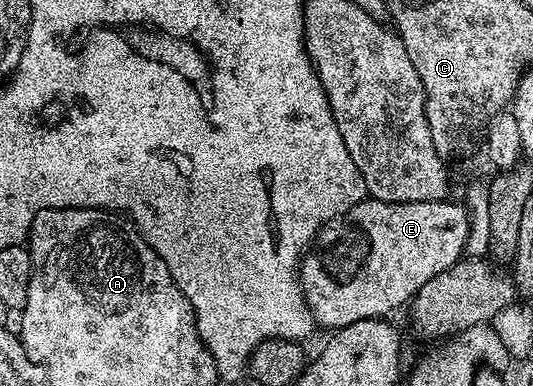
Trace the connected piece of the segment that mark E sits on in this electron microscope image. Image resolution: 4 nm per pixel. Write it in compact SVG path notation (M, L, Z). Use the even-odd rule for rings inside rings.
M361 199L357 205L349 205L344 212L337 216L336 220L328 222L323 229L316 235L314 244L305 252L298 270L300 285L304 288L304 298L312 312L312 320L317 326L325 325L328 331L335 331L342 327L350 327L350 323L358 323L359 321L375 321L377 319L387 318L388 313L392 313L395 309L400 309L409 304L415 297L418 290L426 287L426 283L430 283L430 279L434 279L434 275L442 275L442 271L446 271L450 267L454 267L465 256L467 247L467 237L470 231L468 211L463 204L455 205L452 199L443 201L419 201L418 203L406 203L399 205L398 203L390 203L389 201L378 201L375 199Z

